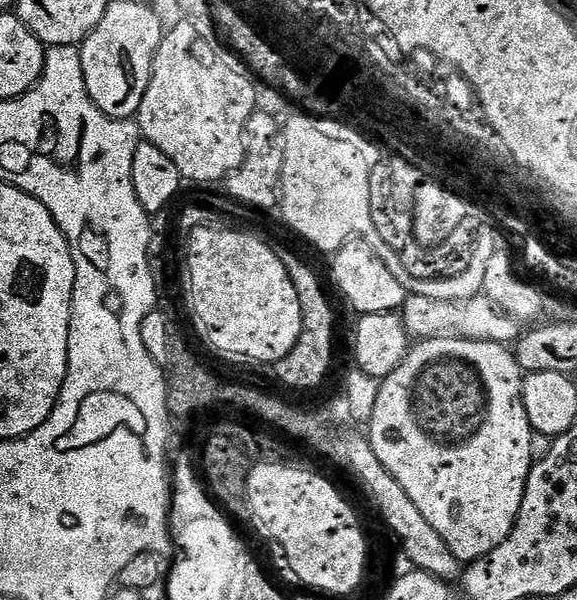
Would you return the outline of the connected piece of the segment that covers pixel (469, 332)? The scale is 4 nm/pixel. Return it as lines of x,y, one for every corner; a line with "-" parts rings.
484,293
457,301
442,301
411,295
403,304
401,316
408,334
412,338
425,341
434,337
461,337
469,338
471,341
493,341
511,345
521,335
520,322
501,312

